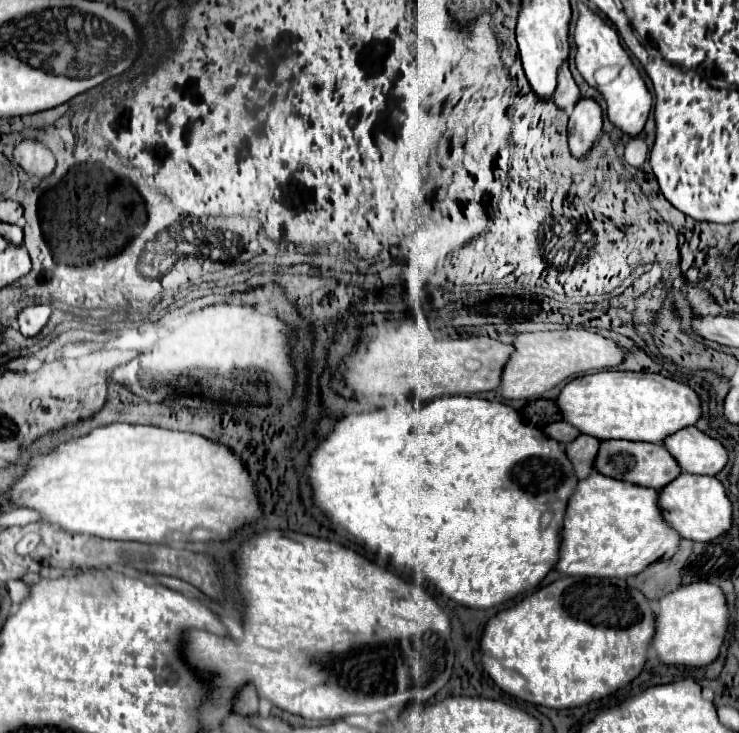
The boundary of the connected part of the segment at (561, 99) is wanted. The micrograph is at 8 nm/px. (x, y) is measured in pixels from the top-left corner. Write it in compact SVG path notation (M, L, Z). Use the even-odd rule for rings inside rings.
M564 64L560 74L558 74L558 88L556 88L556 94L554 94L554 104L560 110L570 114L572 108L576 106L576 100L580 100L580 88L578 88L578 84L574 82L574 78L568 70L568 64Z

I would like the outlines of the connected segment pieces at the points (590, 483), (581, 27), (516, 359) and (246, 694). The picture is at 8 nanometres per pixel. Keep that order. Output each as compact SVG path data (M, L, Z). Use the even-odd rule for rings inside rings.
M596 472L580 480L576 494L570 498L556 570L568 576L628 578L664 556L666 560L672 558L680 542L680 534L676 534L660 512L658 490Z
M578 4L580 10L580 18L576 22L576 32L574 32L574 40L576 40L576 66L580 70L580 74L584 76L584 80L594 86L606 100L608 108L608 118L614 126L618 126L622 132L626 132L628 136L638 136L644 130L644 124L648 120L648 114L652 110L652 94L646 88L646 82L640 74L640 70L636 68L636 64L632 62L628 50L622 46L618 30L610 24L606 24L596 12L592 12L588 6ZM600 70L612 70L614 76L608 84L598 84L596 82L596 74Z
M584 328L518 334L514 346L516 350L510 356L502 374L500 394L504 398L540 398L544 392L576 376L584 376L604 368L614 368L626 360L626 350L622 346L618 346L610 338L604 338Z
M244 684L244 688L240 688L240 696L236 696L232 710L248 712L248 716L258 714L258 696L256 696L256 688L252 688L252 684Z

